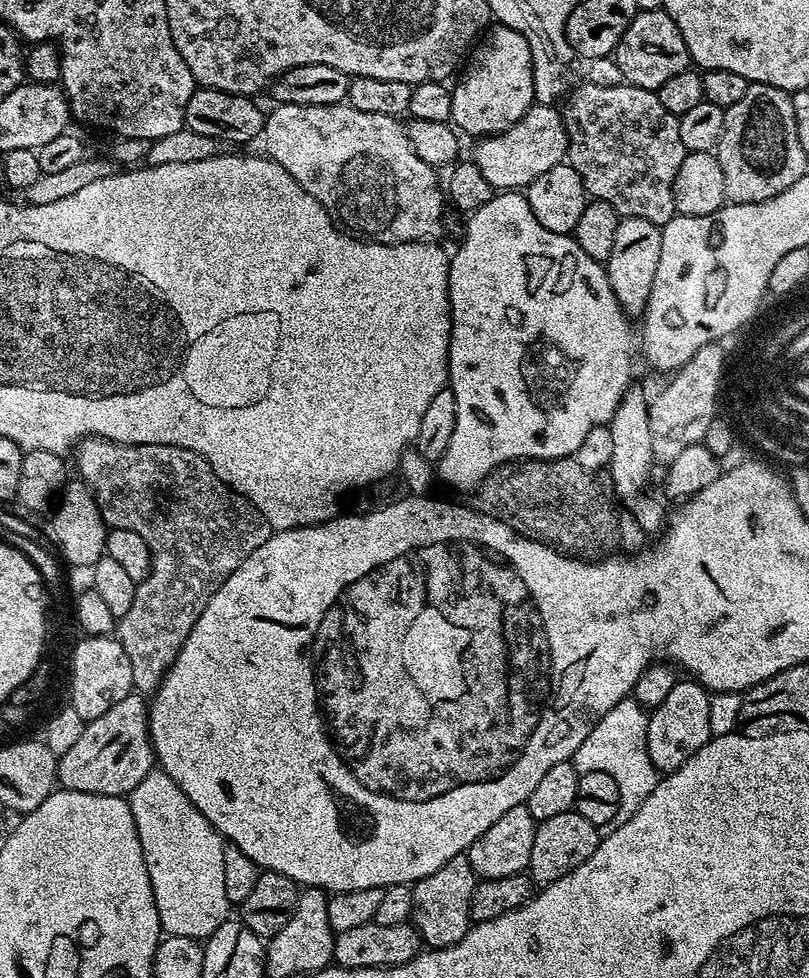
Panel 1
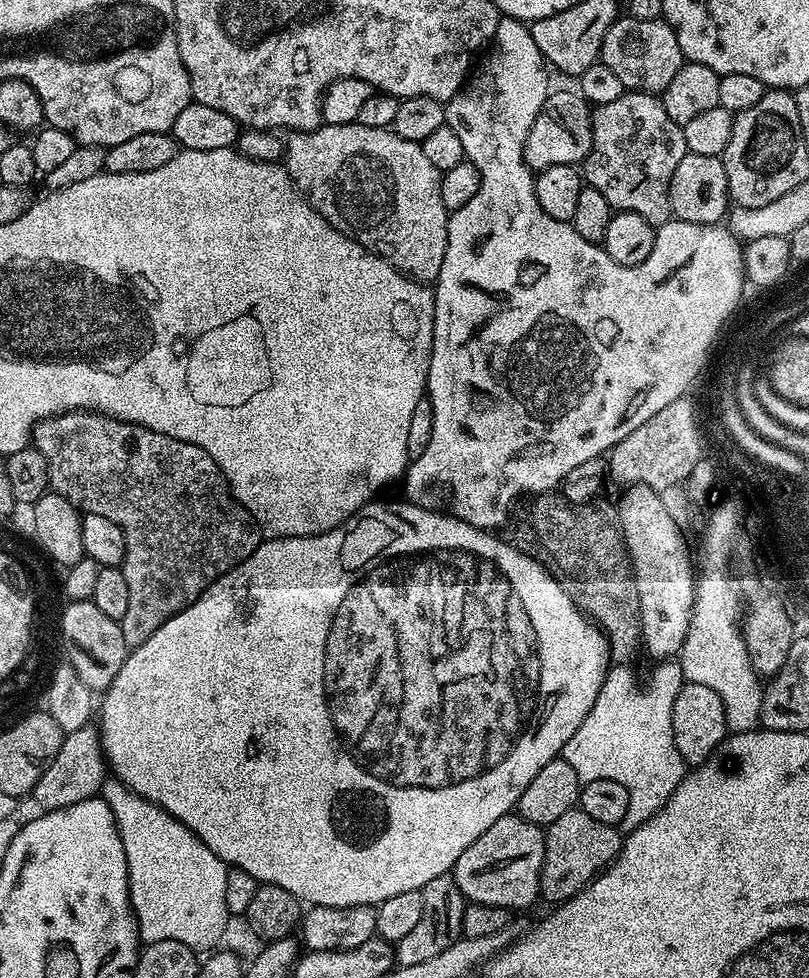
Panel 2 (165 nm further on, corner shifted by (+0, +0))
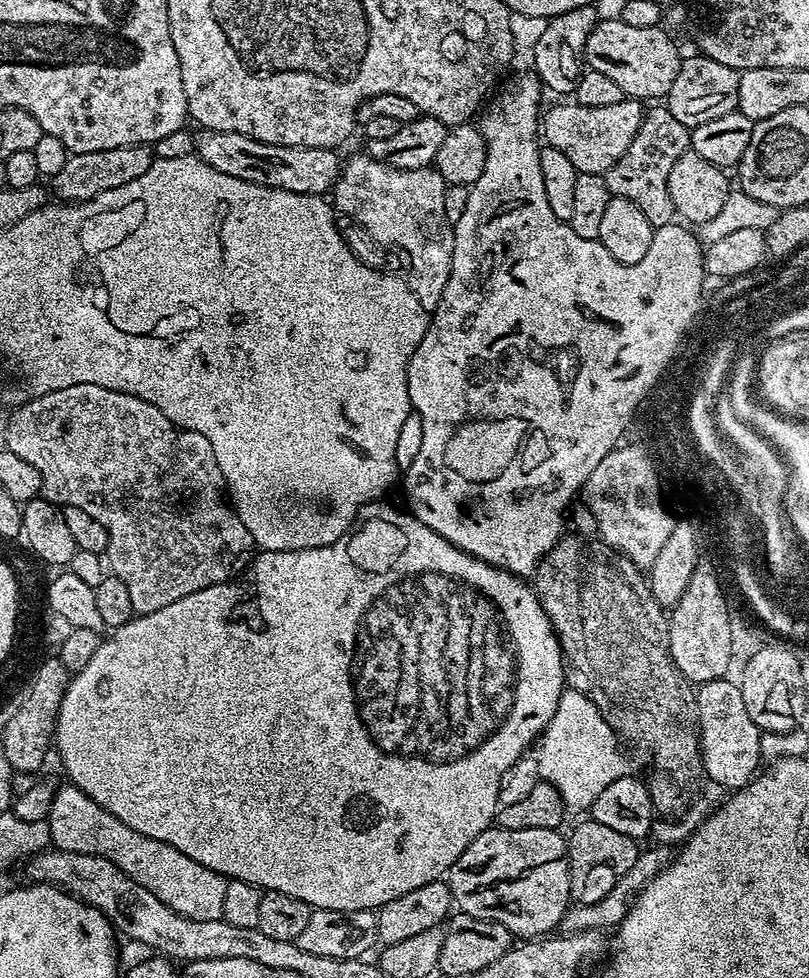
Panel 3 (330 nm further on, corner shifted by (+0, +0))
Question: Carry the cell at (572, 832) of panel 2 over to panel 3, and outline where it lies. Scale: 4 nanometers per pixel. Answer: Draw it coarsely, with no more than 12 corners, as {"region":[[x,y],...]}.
{"region":[[584,819],[566,836],[572,900],[593,904],[634,866],[637,841]]}

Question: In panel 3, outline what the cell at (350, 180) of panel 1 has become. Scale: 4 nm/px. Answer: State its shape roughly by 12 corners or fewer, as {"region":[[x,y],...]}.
{"region":[[347,157],[330,196],[374,243],[408,256],[435,312],[454,262],[435,167]]}

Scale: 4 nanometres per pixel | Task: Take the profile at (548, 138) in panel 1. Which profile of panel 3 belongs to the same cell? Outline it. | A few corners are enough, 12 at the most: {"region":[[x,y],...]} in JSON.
{"region":[[556,104],[542,140],[577,173],[608,172],[646,108]]}

